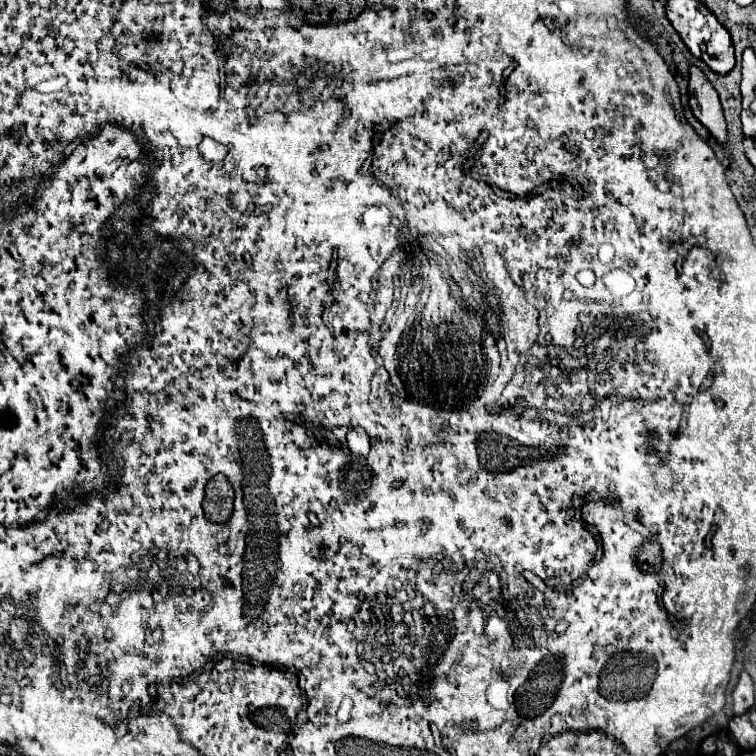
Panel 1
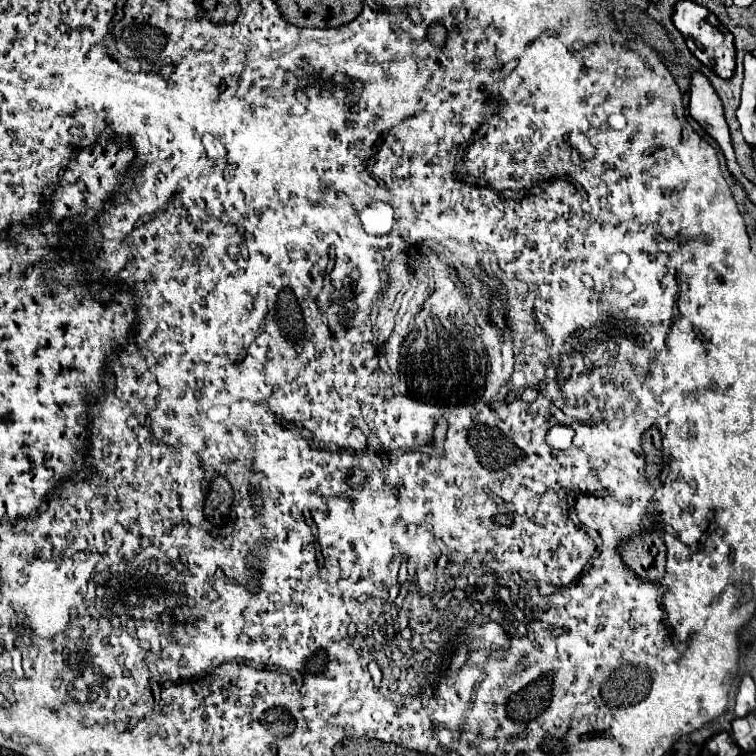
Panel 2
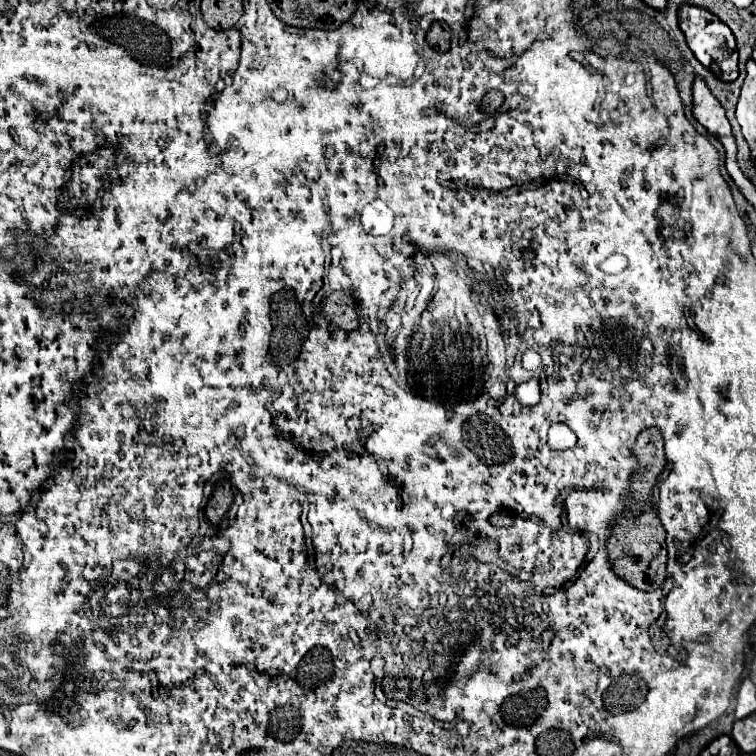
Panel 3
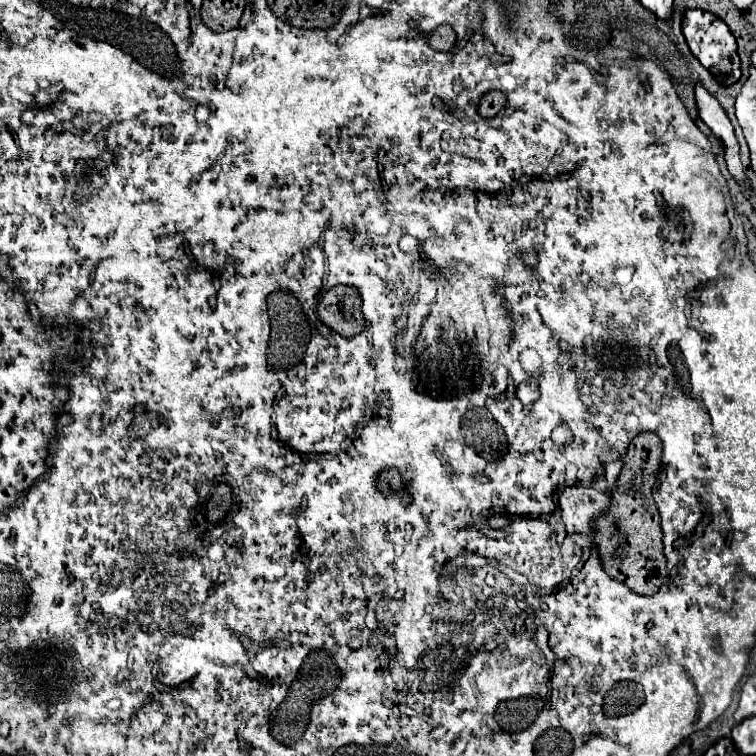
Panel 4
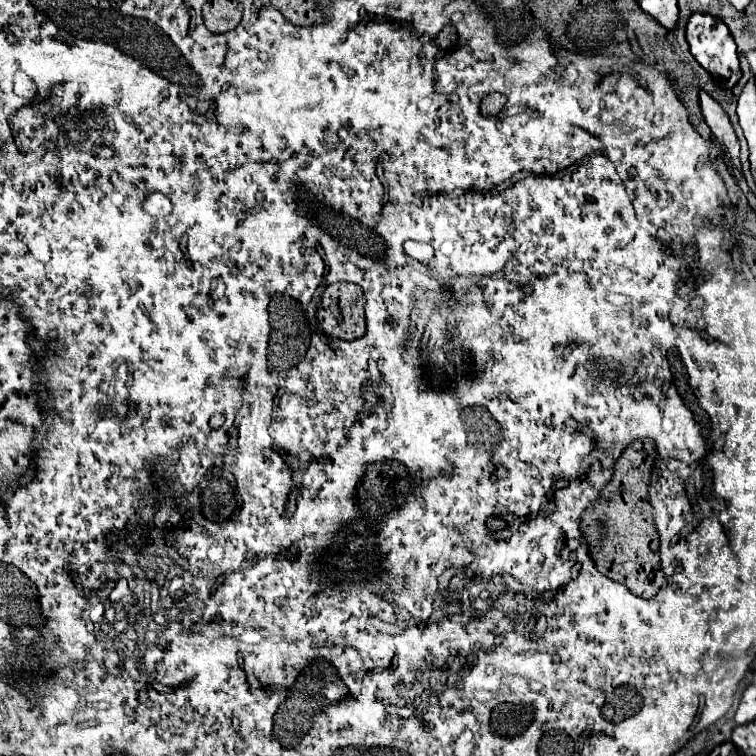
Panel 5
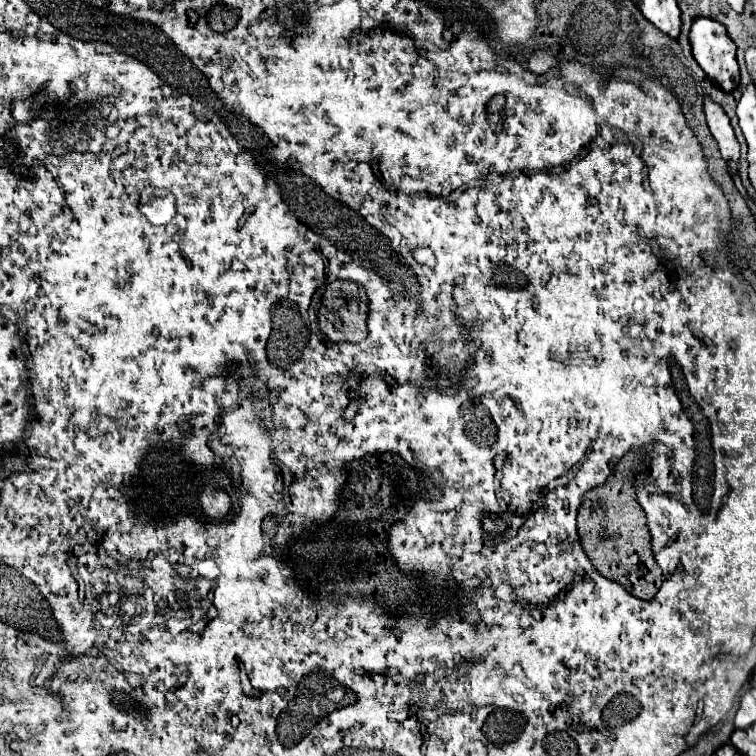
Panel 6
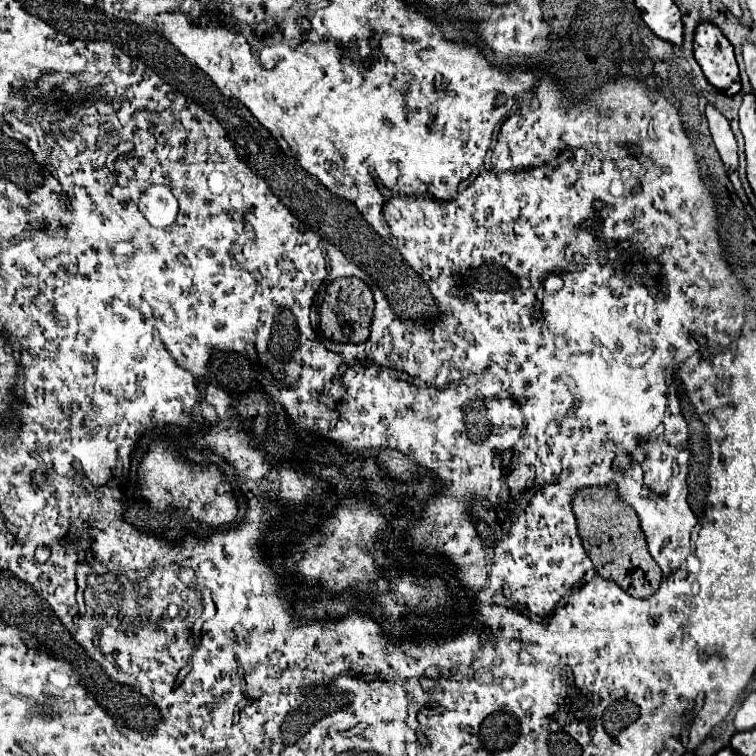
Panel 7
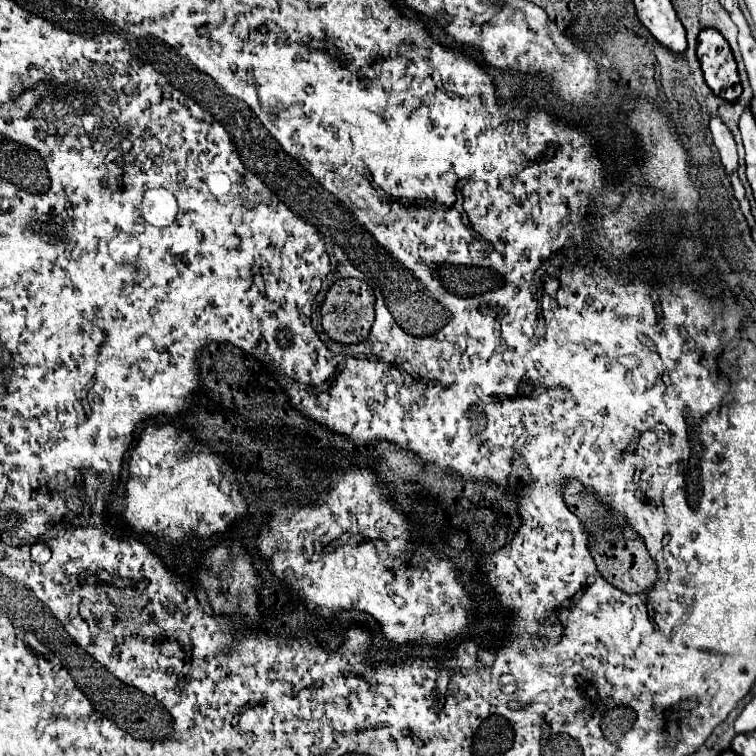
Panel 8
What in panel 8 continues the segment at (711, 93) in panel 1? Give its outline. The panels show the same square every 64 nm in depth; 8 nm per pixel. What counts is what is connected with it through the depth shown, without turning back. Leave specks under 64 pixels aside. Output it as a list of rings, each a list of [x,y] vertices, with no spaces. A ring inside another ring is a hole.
[[[718,116],[710,118],[710,132],[712,132],[714,144],[716,144],[718,152],[720,152],[726,174],[736,172],[738,170],[738,154],[736,154],[736,142],[734,142],[732,132],[726,128],[726,124]]]

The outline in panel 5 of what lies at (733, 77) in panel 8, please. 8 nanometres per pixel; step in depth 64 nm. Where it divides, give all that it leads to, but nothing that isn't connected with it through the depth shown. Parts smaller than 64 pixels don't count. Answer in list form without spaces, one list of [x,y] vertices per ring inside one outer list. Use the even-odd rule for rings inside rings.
[[[694,12],[686,24],[686,40],[690,44],[692,56],[700,62],[700,66],[708,70],[712,76],[716,76],[720,82],[724,82],[726,88],[732,88],[740,80],[742,72],[740,72],[740,62],[736,54],[736,42],[722,20],[716,20],[714,16],[708,16],[708,14]]]

